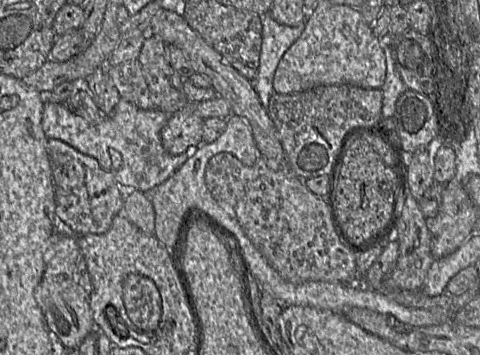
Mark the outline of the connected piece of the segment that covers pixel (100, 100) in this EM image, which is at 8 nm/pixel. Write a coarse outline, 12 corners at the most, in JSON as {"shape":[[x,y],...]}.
{"shape":[[100,66],[85,78],[90,95],[104,116],[120,95]]}

